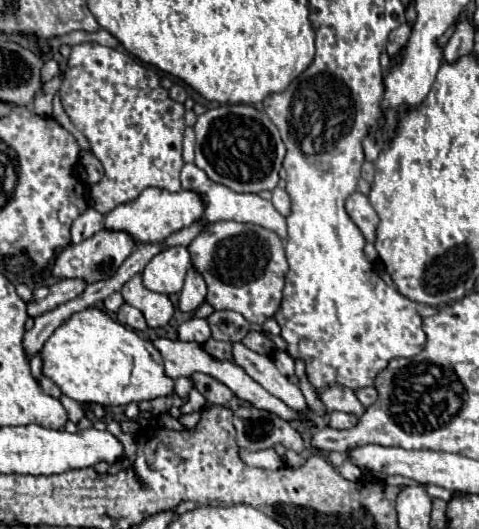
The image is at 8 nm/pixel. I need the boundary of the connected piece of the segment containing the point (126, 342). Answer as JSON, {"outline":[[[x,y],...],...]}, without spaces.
{"outline":[[[86,308],[62,324],[44,344],[44,374],[72,400],[126,406],[130,402],[174,396],[174,380],[164,372],[164,358],[152,342],[112,320],[98,308]]]}

